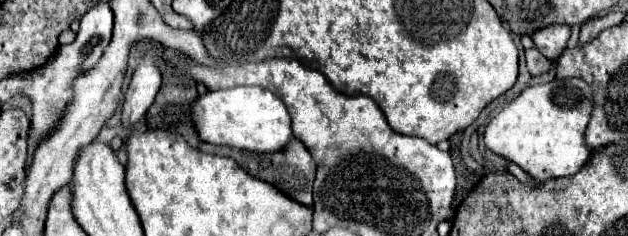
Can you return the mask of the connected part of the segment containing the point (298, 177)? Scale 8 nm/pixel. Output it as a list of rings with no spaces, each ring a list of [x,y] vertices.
[[[292,138],[290,146],[286,146],[286,150],[274,152],[274,154],[254,154],[254,152],[236,150],[236,148],[228,148],[228,146],[216,146],[214,154],[234,158],[248,174],[252,174],[264,182],[274,184],[278,190],[282,190],[284,194],[288,194],[296,202],[312,206],[312,182],[314,182],[314,174],[316,174],[316,164],[300,140]]]

